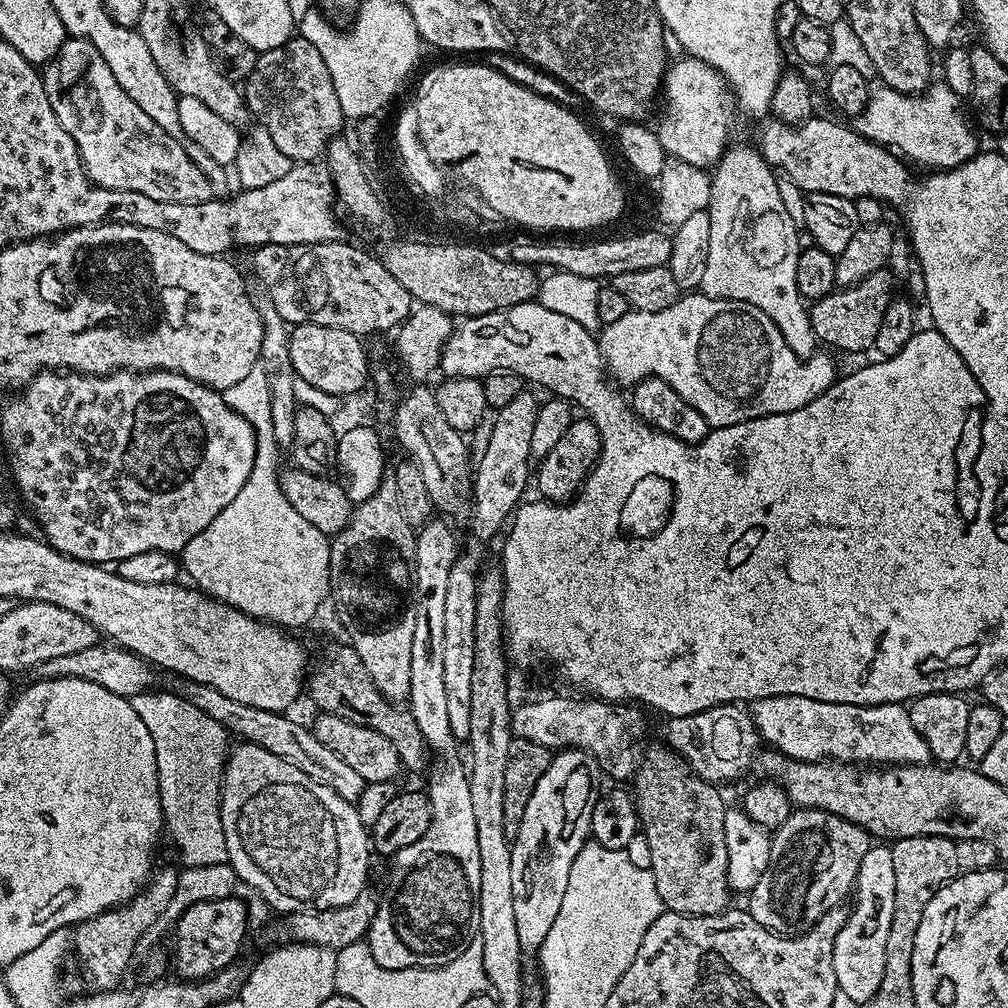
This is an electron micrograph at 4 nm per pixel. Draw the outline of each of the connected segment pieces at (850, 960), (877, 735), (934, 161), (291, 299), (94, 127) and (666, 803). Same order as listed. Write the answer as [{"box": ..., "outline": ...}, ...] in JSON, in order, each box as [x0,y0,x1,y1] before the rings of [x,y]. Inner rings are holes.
[{"box":[834,844,895,1005],"outline":[[[886,844],[871,845],[859,867],[856,881],[853,884],[852,898],[855,902],[849,909],[847,922],[839,931],[834,944],[834,974],[837,989],[849,995],[854,1002],[867,1005],[870,998],[877,993],[878,985],[882,982],[883,967],[886,958],[886,941],[894,916],[895,873],[892,849]]]},{"box":[750,694,932,766],"outline":[[[798,694],[775,696],[751,701],[750,715],[754,726],[760,732],[761,741],[771,746],[783,756],[795,760],[815,760],[817,762],[843,762],[857,766],[895,766],[898,764],[926,764],[932,760],[922,734],[914,730],[910,714],[904,704],[835,704],[818,702],[818,698],[806,698]]]},{"box":[854,82,977,170],"outline":[[[942,82],[933,83],[922,94],[895,92],[893,88],[883,86],[877,89],[877,92],[875,89],[869,95],[864,113],[854,120],[856,132],[865,140],[895,150],[913,165],[925,164],[925,169],[928,170],[956,168],[971,156],[977,155],[977,129],[970,120],[968,125],[968,120],[960,109],[961,97],[956,96],[954,90]]]},{"box":[251,243,414,338],"outline":[[[344,243],[262,244],[251,249],[252,272],[285,324],[334,326],[364,338],[367,332],[395,329],[408,319],[414,307],[412,296],[386,270],[383,259]]]},{"box":[42,38,213,204],"outline":[[[75,38],[65,39],[60,53],[42,68],[42,79],[46,98],[50,98],[50,106],[54,114],[58,114],[58,122],[62,122],[62,130],[74,138],[74,146],[84,163],[84,172],[93,184],[101,188],[113,188],[119,192],[137,192],[146,198],[154,198],[158,202],[182,202],[197,204],[213,199],[212,183],[194,166],[194,162],[186,154],[180,140],[170,138],[162,126],[154,122],[138,107],[138,102],[118,86],[114,74],[110,74],[110,66],[102,62],[102,54],[90,46],[90,42]]]},{"box":[634,747,730,916],"outline":[[[667,747],[652,748],[644,756],[644,764],[639,765],[638,771],[634,777],[634,799],[636,802],[636,816],[640,820],[639,831],[644,834],[647,845],[649,846],[649,862],[651,864],[652,877],[654,878],[654,886],[658,886],[658,898],[662,898],[665,909],[678,914],[686,914],[687,916],[705,916],[706,914],[718,914],[725,911],[729,907],[730,889],[728,886],[728,859],[726,858],[726,826],[724,825],[724,814],[726,811],[726,803],[720,797],[721,789],[715,784],[709,784],[708,781],[695,775],[691,768],[684,763],[681,756],[669,750]]]}]

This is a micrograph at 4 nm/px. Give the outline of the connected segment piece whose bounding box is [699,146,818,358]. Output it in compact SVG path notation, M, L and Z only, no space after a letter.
M732 146L714 165L711 178L710 202L706 209L710 218L710 250L706 258L706 274L702 274L699 291L706 296L750 302L750 306L758 306L758 310L762 310L762 314L766 314L774 322L774 326L778 326L790 350L794 350L802 358L813 355L817 351L818 341L810 326L806 301L796 285L798 258L802 251L801 233L782 202L777 173L755 147Z

